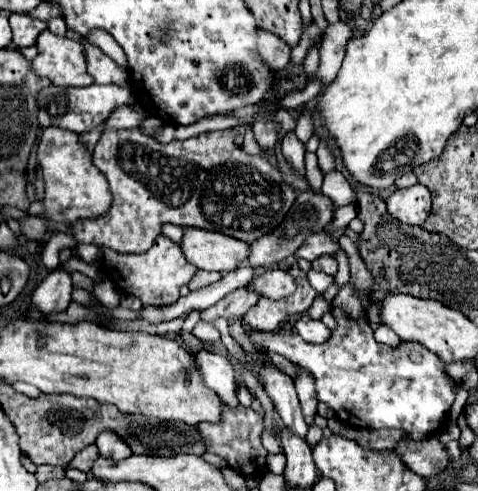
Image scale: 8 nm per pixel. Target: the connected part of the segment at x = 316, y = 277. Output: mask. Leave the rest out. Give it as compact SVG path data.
M309 269L309 271L307 271L307 279L309 279L309 283L311 283L319 293L323 293L323 291L333 283L333 277L329 277L327 273L321 273L321 271L317 271L317 269Z

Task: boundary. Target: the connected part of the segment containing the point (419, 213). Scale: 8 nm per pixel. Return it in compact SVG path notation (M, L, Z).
M425 185L397 189L387 197L387 211L407 225L421 225L431 211L431 193Z

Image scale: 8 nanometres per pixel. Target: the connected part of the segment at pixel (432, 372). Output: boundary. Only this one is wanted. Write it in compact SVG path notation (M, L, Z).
M339 237L339 243L349 257L351 279L347 285L339 289L339 293L331 301L331 315L335 317L337 327L333 329L327 343L311 345L305 343L301 337L295 337L295 333L261 333L261 331L251 331L251 339L253 343L265 347L267 351L279 353L289 361L305 367L309 373L313 373L319 401L327 403L327 407L331 407L337 413L337 417L343 419L345 423L359 425L359 427L363 425L367 429L403 429L406 433L404 439L415 439L415 441L425 439L445 425L443 419L447 417L455 401L455 381L445 373L445 363L437 359L433 351L421 347L421 343L401 341L395 349L391 349L389 345L377 343L373 339L373 329L369 327L365 305L361 299L370 295L373 273L365 267L365 263L361 263L361 255L357 255L357 247L353 247L349 237Z

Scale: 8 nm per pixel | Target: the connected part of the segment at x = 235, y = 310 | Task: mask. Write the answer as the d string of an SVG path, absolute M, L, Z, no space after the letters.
M251 287L231 291L221 301L217 301L213 307L205 309L201 313L201 321L213 321L219 315L225 319L235 319L235 317L241 319L257 301L259 301L259 295L251 291Z

